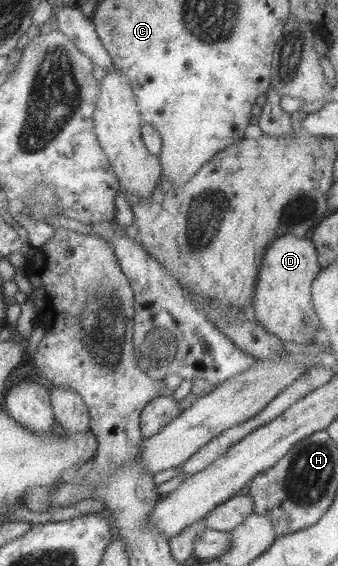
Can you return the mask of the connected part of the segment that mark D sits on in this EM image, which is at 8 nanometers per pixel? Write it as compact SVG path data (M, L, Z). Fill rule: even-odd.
M285 234L270 242L261 258L252 311L266 332L294 344L307 344L319 336L320 322L311 299L311 284L322 268L317 261L315 244L310 239Z

